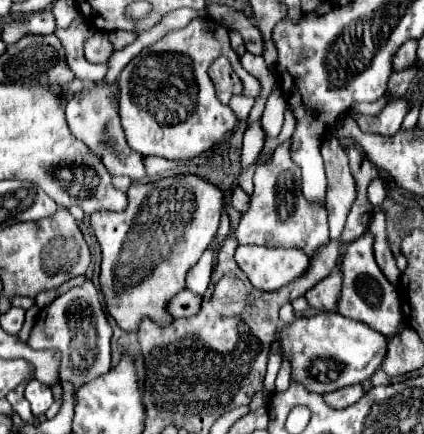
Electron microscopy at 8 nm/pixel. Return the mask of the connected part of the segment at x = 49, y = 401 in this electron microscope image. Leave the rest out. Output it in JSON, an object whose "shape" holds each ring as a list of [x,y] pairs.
{"shape":[[[31,379],[25,387],[25,399],[31,403],[31,411],[35,417],[43,415],[53,405],[53,395],[49,385],[39,383],[37,379]]]}

